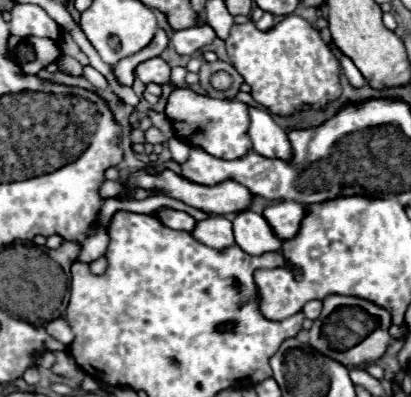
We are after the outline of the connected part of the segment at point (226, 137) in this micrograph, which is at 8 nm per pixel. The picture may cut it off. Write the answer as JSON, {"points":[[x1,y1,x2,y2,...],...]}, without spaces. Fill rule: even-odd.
{"points":[[174,88,168,96,166,108,164,108,166,118,172,122,174,136,188,146,202,148,204,152,222,158,222,160,236,160,244,158,252,150,252,140,248,138,248,106,240,100,224,100,224,98,212,98,198,94,190,88]]}

